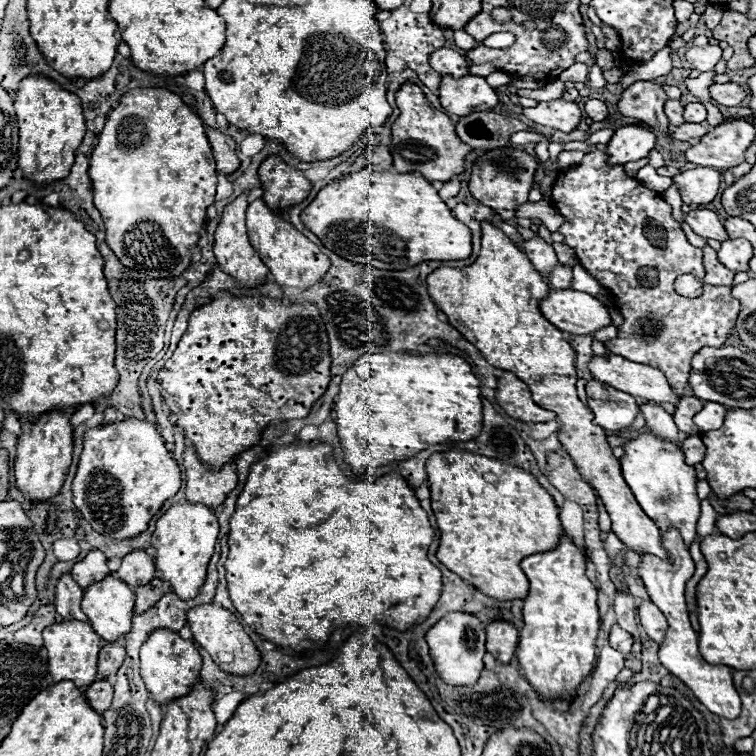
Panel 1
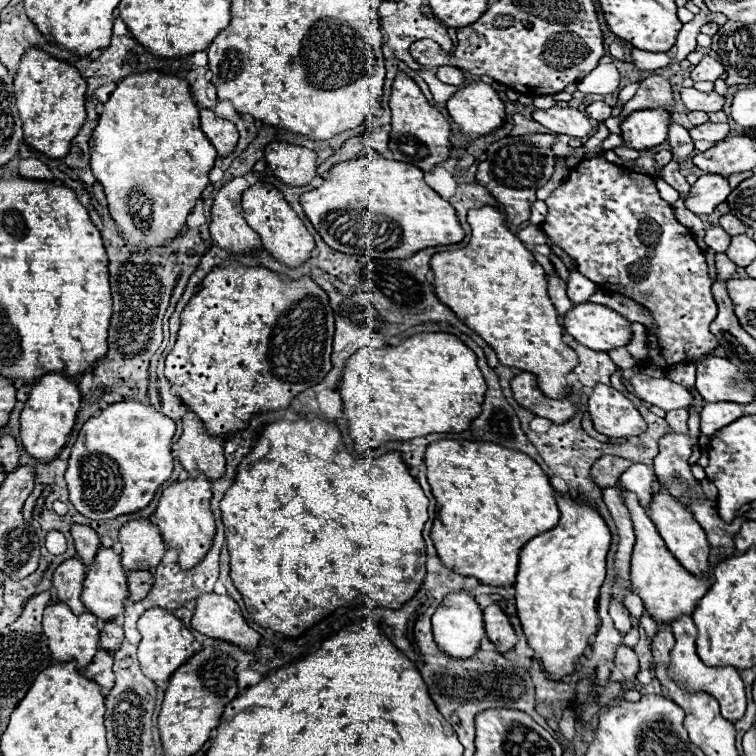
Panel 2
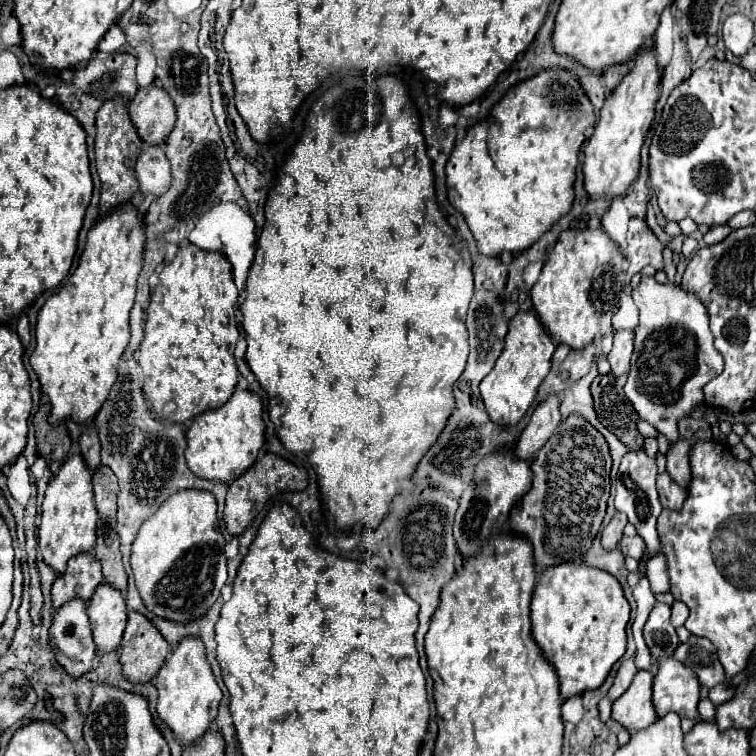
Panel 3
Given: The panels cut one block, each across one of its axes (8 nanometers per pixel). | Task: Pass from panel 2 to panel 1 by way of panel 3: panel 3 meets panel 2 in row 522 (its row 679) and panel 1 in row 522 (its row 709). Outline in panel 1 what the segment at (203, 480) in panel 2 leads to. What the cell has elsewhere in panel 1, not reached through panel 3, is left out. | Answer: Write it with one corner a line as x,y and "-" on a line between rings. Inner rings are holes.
178,502
170,506
164,516
158,518
156,530
152,534
152,546
156,550
156,568
162,572
162,580
166,580
180,598
194,598
198,594
198,588
206,578
206,566
214,554
218,532
220,526
214,516
214,510
204,504

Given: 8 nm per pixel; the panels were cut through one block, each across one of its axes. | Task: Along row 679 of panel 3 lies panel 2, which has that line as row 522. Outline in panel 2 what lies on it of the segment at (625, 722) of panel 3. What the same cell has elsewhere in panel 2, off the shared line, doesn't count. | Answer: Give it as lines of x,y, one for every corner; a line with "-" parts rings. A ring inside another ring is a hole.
626,492
624,498
626,498
626,504
632,512
632,522
634,522
634,532
636,532
636,546
632,552
632,572
630,572
632,592
642,598
644,610
650,614
650,618
656,624
672,624
680,616
692,616
700,598
710,588
708,580
700,580
700,578
692,576
688,570
684,570
678,564
678,560
666,548
654,522
646,514
646,510
638,504
634,494

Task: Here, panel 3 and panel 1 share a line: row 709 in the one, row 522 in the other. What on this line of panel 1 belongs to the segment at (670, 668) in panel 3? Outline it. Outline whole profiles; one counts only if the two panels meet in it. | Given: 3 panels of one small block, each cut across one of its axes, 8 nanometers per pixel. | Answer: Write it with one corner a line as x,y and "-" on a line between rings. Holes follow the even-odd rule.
644,432
632,442
624,444
622,474
632,488
636,500
644,508
644,512
656,522
660,532
676,528
684,538
686,546
690,546
696,538
696,522
700,518
700,500
696,496
696,472
692,466
684,462
682,450
672,444
656,438
652,432

